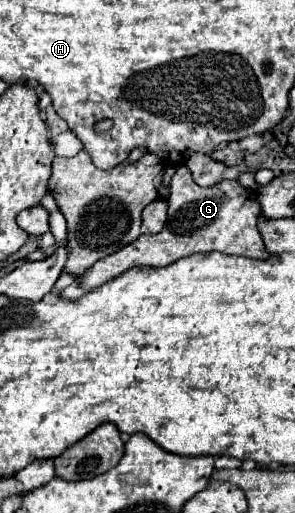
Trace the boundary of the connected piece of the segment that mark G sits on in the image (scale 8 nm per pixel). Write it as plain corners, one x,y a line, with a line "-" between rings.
187,165
177,167
169,187
171,187
171,195
167,199
169,215
163,231
157,235
141,235
129,247
123,247
121,251
109,255
109,259
101,259
101,263
95,263
79,279
79,283
87,291
93,291
95,287
115,279
117,275
125,273
131,267
167,267
177,259
189,257
195,253
221,251
221,253
229,253
229,255
235,253
251,259
269,259
269,253
265,253
265,245
257,229
261,205
251,189
245,189
237,179
219,181
217,185
207,189
199,187
193,181

